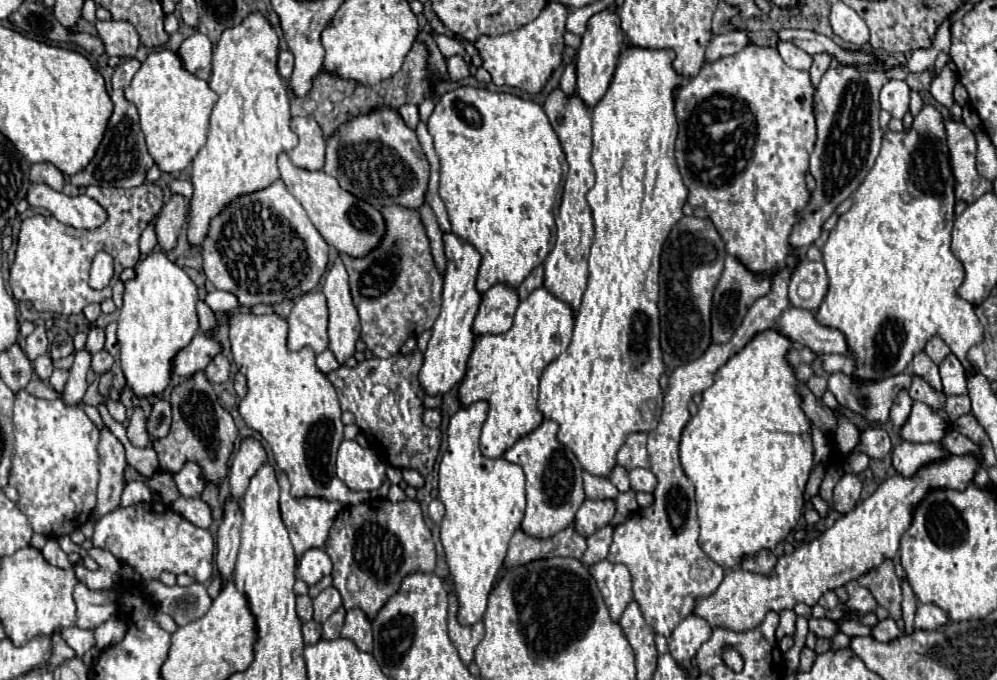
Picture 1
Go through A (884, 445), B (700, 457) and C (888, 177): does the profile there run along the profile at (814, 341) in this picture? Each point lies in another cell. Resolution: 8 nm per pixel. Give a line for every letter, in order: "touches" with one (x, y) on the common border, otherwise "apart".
A: apart
B: touches (785, 335)
C: touches (833, 328)

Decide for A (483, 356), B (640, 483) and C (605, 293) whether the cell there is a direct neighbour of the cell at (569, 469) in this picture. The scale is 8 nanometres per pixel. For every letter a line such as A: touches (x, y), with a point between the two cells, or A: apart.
A: touches (522, 436)
B: apart
C: touches (564, 444)

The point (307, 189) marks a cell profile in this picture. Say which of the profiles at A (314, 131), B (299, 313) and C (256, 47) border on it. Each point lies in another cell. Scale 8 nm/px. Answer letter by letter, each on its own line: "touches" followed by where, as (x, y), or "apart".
A: touches (301, 166)
B: apart
C: touches (277, 162)

